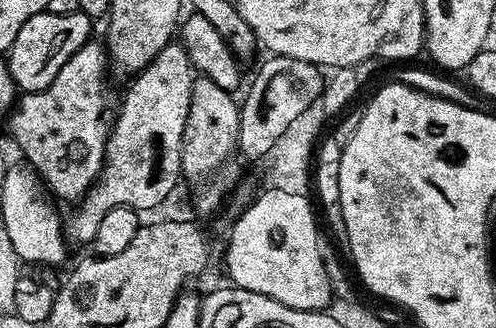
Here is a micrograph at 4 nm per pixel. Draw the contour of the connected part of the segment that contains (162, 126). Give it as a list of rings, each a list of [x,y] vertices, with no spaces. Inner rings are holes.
[[[172,40],[164,48],[160,48],[160,52],[152,61],[147,64],[144,69],[133,75],[130,87],[126,90],[126,99],[122,102],[122,111],[118,114],[118,122],[113,123],[112,133],[106,143],[106,160],[102,164],[102,172],[99,174],[93,186],[90,188],[90,193],[85,198],[81,199],[73,207],[74,215],[67,217],[64,222],[65,237],[69,239],[71,243],[74,242],[86,242],[86,244],[93,243],[94,237],[96,236],[96,228],[100,228],[100,220],[104,220],[104,216],[108,216],[108,212],[112,212],[112,208],[120,208],[121,206],[130,206],[133,210],[139,212],[145,212],[145,210],[154,210],[174,189],[178,186],[178,178],[183,177],[182,173],[182,137],[184,136],[184,124],[186,123],[186,117],[188,116],[188,104],[192,104],[192,84],[196,77],[196,71],[192,60],[188,56],[188,52],[182,47],[181,41]]]

